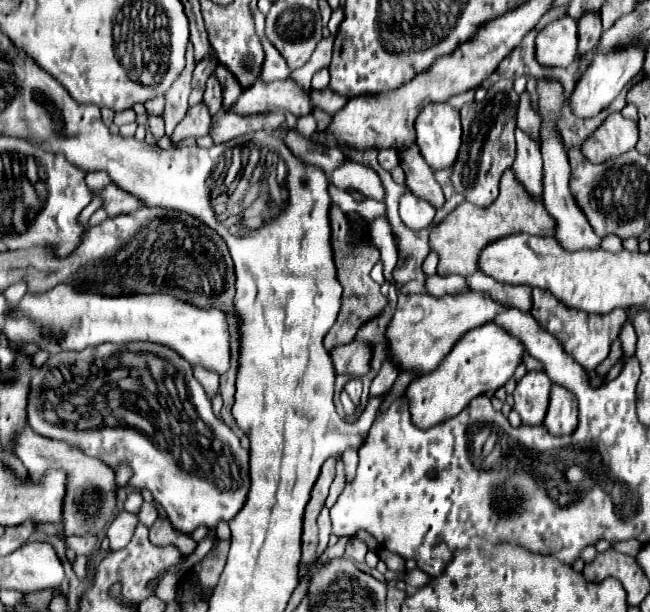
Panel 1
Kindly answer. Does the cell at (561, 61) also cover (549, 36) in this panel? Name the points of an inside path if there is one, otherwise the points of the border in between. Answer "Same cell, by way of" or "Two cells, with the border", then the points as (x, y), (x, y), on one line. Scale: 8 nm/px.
Same cell, by way of (554, 49)

